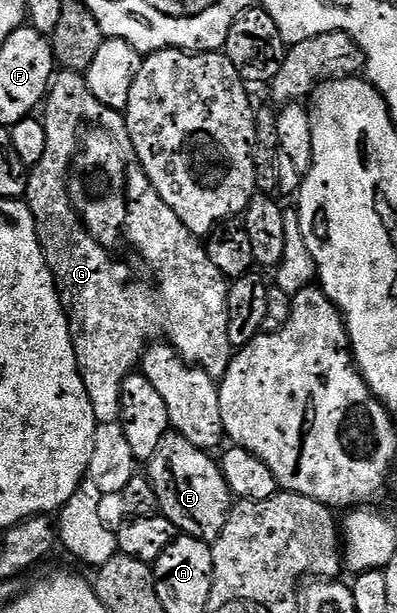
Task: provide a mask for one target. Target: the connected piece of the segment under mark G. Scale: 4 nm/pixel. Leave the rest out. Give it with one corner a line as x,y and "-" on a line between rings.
60,69
52,78
51,89
47,91
47,97
42,103
41,121
45,128
45,153
41,156
41,160
37,160
35,166
30,167
25,201
35,221
43,255
49,264
52,276
55,277
59,298
63,301
63,310
67,314
67,323
71,329
81,380
85,384
85,392
89,392
96,423
113,422
118,419
119,394
123,391
123,381
142,363
144,352
156,340
166,340
185,361
198,366
209,377
216,380
223,379
233,357
227,311
229,279
221,273
217,264
213,264
213,260
209,260
206,245
197,235
189,232
189,228
185,228
185,224
177,220
177,212
173,212
173,208
169,208
169,204
161,200
157,188
153,188
142,166
135,164
127,171
125,238
143,253
144,260
151,265
151,270
159,281
156,290
143,282
130,282
127,279
126,268
111,259
112,251
87,231
86,226
79,221
79,213
71,204
69,175
73,170
77,139
81,131
88,124
98,123
102,129
111,134
123,136
127,132
126,117
120,111
110,110
108,106
101,104
101,100
97,100
91,89
87,87
87,79
83,74

